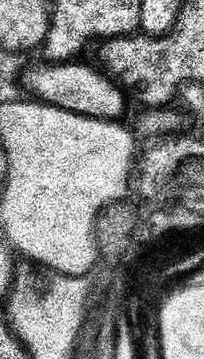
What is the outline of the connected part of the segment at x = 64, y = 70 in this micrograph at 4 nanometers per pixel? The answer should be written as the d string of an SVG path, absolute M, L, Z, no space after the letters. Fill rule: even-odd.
M47 61L44 67L31 71L24 77L23 83L29 90L35 91L34 98L53 107L66 111L76 111L78 115L88 115L94 119L118 120L123 111L125 92L110 75L98 66L90 67L83 61ZM99 83L111 95L99 95Z

